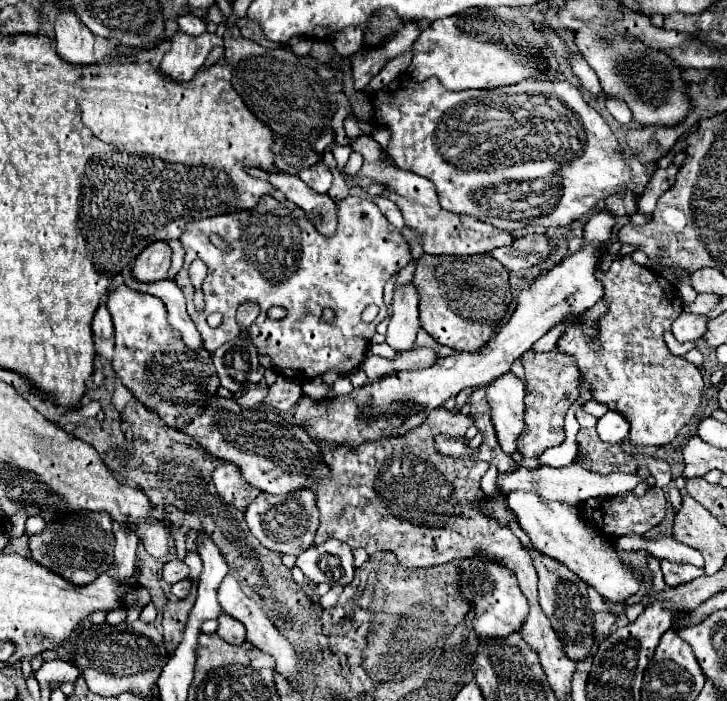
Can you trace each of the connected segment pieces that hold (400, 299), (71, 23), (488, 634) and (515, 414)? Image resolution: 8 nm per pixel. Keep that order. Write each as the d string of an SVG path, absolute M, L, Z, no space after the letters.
M412 282L394 288L392 320L388 324L386 342L396 352L410 350L414 340L416 340L416 332L420 328L418 302L420 302L420 294Z
M60 10L56 16L56 50L70 64L96 62L94 34L72 10Z
M474 556L474 558L464 558L458 562L460 568L464 568L464 582L462 582L460 590L462 590L462 596L468 598L478 612L478 616L474 618L474 628L476 628L478 636L482 640L506 638L514 632L520 632L522 624L526 622L528 600L520 592L514 576L510 572L506 572L506 568L502 568L494 562L484 564L484 560L486 558Z
M512 372L500 376L494 384L486 386L486 396L492 406L492 422L498 442L506 454L514 454L516 440L522 434L526 414L526 386Z

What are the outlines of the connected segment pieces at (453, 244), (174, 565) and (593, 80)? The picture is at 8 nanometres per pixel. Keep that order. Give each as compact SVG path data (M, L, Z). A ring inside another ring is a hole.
M364 134L356 140L352 140L352 148L364 156L362 170L356 176L360 186L366 188L372 196L382 194L382 196L390 198L400 208L400 212L404 214L406 226L414 228L418 234L424 236L422 248L426 254L432 254L432 256L440 256L440 254L456 254L456 256L488 254L494 248L512 244L514 238L510 236L510 232L498 230L498 228L490 226L488 222L482 222L482 220L468 216L468 214L454 214L454 212L444 210L438 202L434 184L422 176L416 176L414 172L400 170L394 164L390 164L390 160L384 156L382 148L378 146L378 142L372 136Z
M170 560L170 562L164 564L162 578L164 578L168 584L176 584L176 582L188 578L188 566L186 566L182 560Z
M570 52L568 62L570 62L570 68L572 68L574 76L580 80L580 86L584 90L588 90L592 96L602 96L602 84L598 80L596 72L584 60L584 56L580 52Z

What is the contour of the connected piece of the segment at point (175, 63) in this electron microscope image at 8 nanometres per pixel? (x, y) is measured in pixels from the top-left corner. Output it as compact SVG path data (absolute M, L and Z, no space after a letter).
M176 32L170 40L170 50L164 54L160 68L174 80L190 80L194 72L204 66L210 50L222 44L224 40L216 34L204 32L202 36L190 36L186 32Z

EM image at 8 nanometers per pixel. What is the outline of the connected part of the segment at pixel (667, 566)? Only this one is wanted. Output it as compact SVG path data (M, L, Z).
M662 560L662 574L664 574L664 582L668 586L674 586L674 584L684 584L684 582L690 582L698 576L702 576L702 568L696 568L692 564L676 564L676 562L670 562L670 560Z

